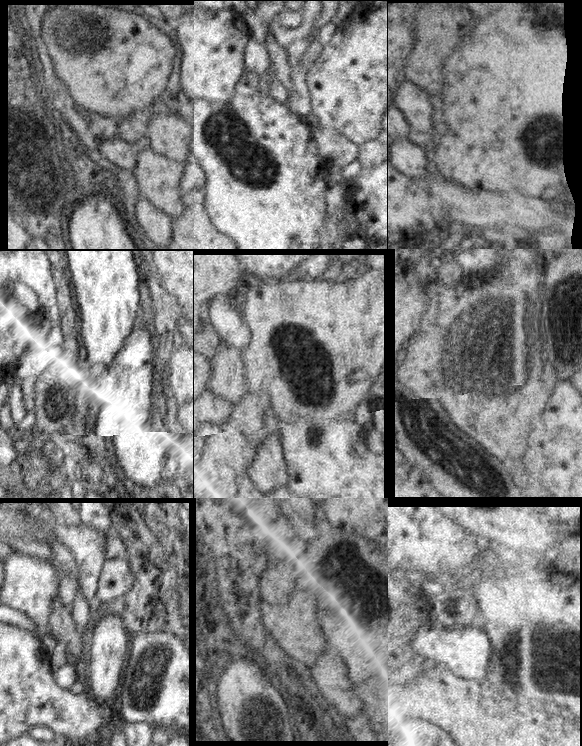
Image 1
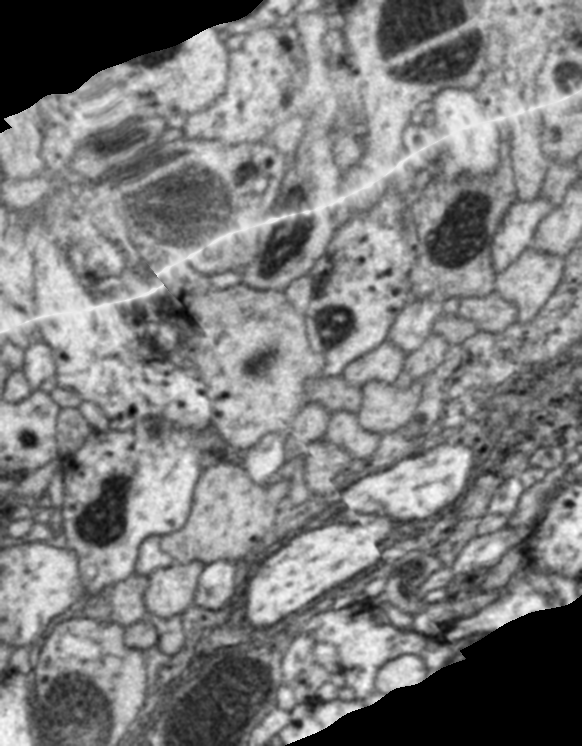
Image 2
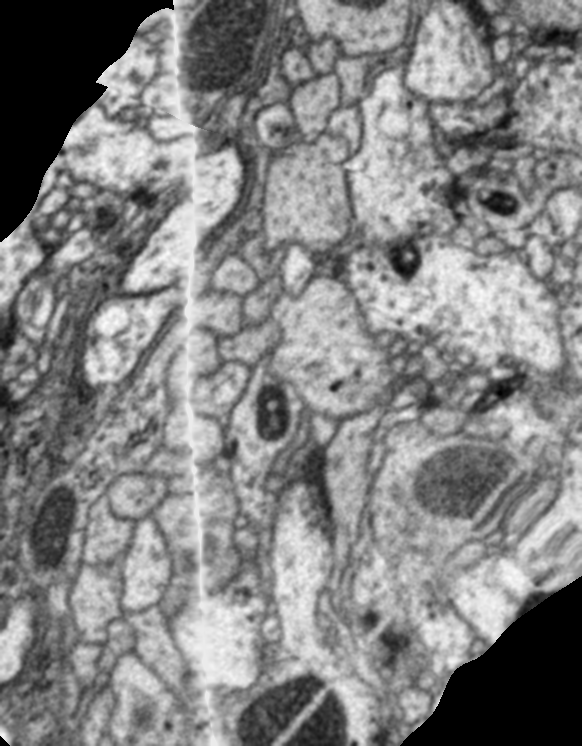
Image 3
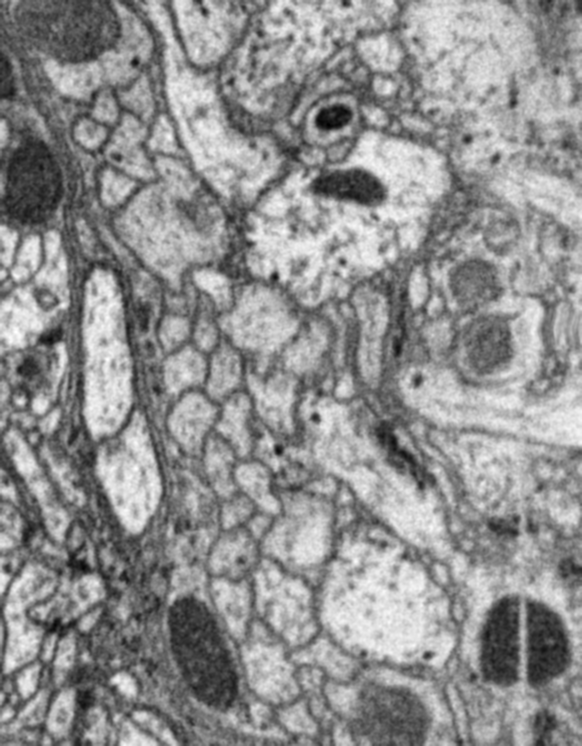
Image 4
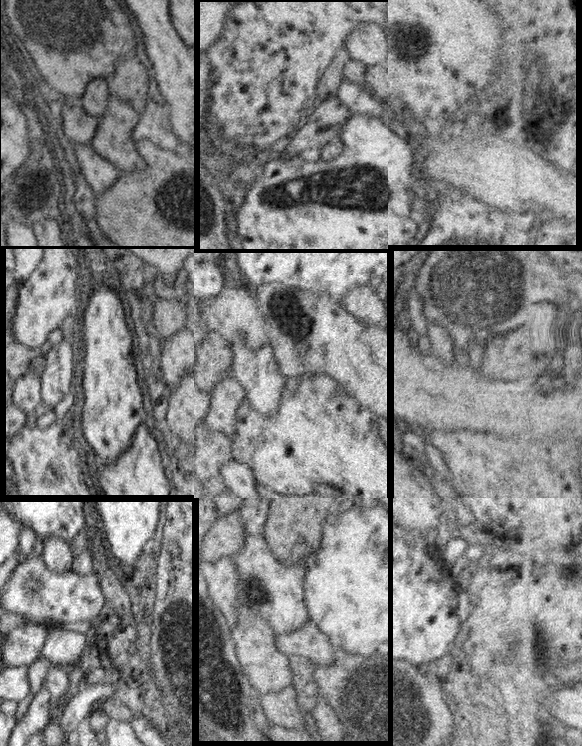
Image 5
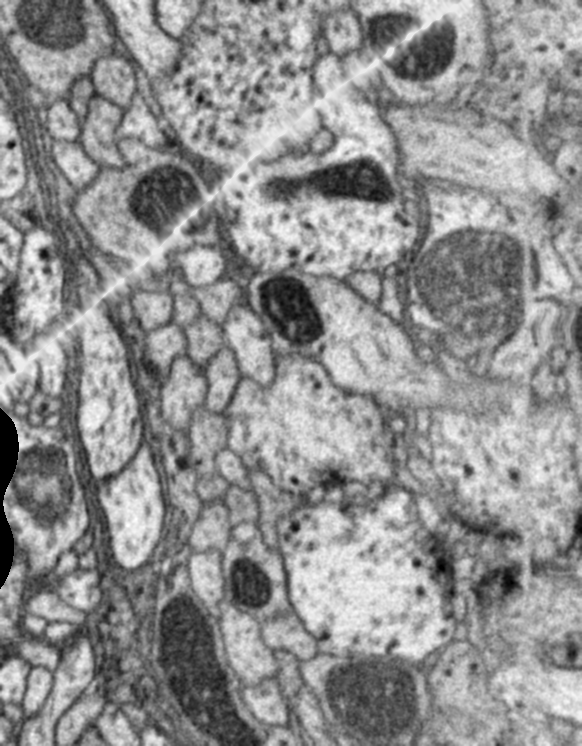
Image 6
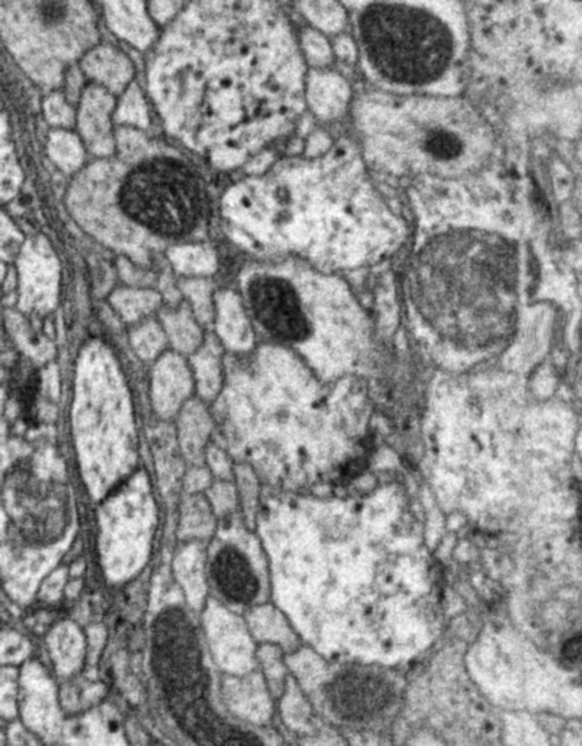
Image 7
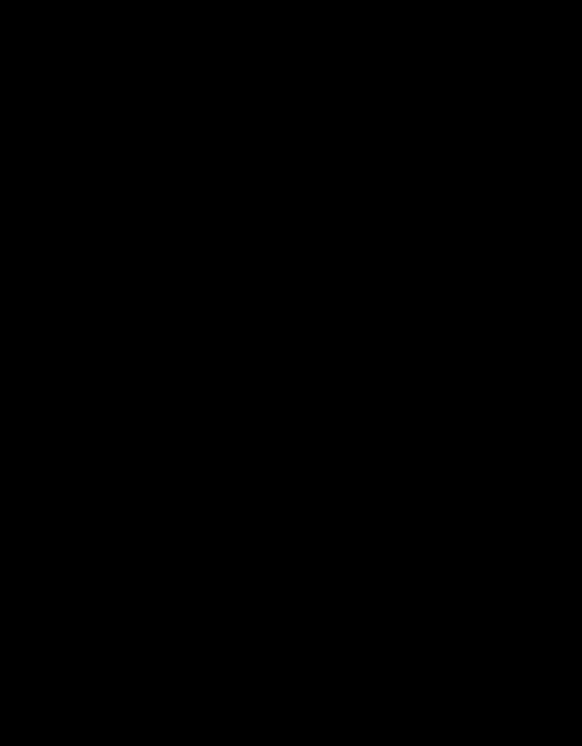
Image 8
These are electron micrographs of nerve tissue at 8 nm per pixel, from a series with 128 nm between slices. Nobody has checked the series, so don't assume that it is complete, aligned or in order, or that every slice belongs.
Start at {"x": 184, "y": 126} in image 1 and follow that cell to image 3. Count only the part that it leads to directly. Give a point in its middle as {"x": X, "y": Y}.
{"x": 351, "y": 72}

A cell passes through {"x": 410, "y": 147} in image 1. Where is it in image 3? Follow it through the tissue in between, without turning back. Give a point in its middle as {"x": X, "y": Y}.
{"x": 541, "y": 265}

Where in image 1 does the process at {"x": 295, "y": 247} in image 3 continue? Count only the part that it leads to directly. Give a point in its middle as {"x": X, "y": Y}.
{"x": 234, "y": 329}

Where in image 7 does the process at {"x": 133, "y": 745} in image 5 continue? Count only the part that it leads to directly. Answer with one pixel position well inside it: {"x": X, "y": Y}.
{"x": 99, "y": 734}

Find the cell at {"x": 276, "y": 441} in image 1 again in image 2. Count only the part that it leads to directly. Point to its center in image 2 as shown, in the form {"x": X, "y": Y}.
{"x": 385, "y": 362}

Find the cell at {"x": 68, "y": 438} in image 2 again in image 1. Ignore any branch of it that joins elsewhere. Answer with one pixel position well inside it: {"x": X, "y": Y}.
{"x": 341, "y": 151}

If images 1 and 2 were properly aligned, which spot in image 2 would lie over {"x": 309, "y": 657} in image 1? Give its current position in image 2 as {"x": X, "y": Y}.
{"x": 550, "y": 238}

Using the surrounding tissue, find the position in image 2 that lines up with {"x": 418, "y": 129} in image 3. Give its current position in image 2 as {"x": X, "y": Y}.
{"x": 83, "y": 541}

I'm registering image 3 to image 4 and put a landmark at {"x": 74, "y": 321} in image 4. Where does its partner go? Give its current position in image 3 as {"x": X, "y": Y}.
{"x": 169, "y": 197}

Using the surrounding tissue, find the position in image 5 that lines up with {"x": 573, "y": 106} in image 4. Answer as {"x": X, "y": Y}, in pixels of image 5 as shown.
{"x": 567, "y": 102}

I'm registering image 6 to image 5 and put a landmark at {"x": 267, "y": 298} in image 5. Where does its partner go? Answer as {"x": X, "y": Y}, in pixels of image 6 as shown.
{"x": 272, "y": 291}

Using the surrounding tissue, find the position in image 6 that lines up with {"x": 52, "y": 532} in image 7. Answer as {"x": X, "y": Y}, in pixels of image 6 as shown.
{"x": 56, "y": 529}

